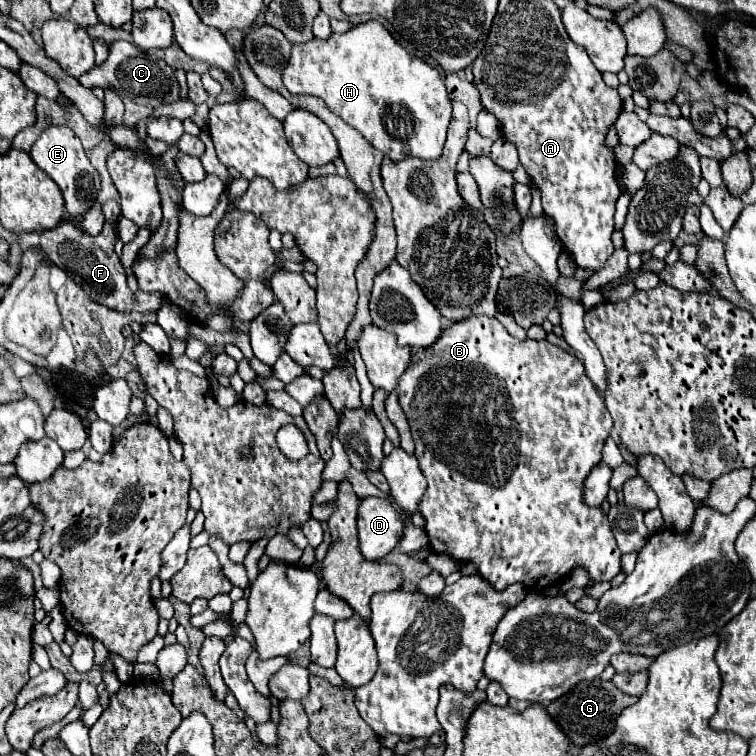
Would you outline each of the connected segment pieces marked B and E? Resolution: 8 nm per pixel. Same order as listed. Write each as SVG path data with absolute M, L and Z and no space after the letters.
M473 316L461 322L451 324L439 338L437 344L429 350L419 350L413 354L409 370L399 378L399 402L405 410L405 416L411 424L415 440L415 456L419 460L421 472L427 478L427 490L419 502L419 512L425 518L425 530L431 542L431 550L437 554L447 554L457 562L477 564L477 572L495 588L503 590L515 582L521 582L531 588L547 588L553 582L561 582L575 568L585 568L591 582L613 580L621 570L621 552L615 544L609 520L601 508L585 506L583 502L583 482L587 474L601 462L601 450L605 440L611 434L613 420L605 408L603 398L599 396L593 382L585 376L585 366L569 352L559 346L549 344L547 340L517 340L507 334L503 324L491 316Z
M49 126L49 130L45 130L45 134L41 134L41 138L33 144L29 154L33 162L59 186L65 198L67 220L77 228L81 228L79 216L83 216L97 202L97 194L101 190L101 178L99 178L99 172L89 162L77 134L73 134L73 130L65 126L53 126L53 128Z

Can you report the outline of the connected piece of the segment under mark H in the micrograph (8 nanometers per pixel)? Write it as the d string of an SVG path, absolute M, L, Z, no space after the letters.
M377 20L357 24L345 34L331 34L325 40L313 38L305 44L293 46L291 56L283 66L283 86L291 94L321 98L331 112L341 116L375 150L383 152L393 162L399 162L407 156L423 160L435 160L441 156L451 120L451 100L443 80L433 66L417 56L411 56L399 42L395 42Z

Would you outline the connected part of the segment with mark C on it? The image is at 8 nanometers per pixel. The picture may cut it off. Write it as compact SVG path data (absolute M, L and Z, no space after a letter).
M127 40L113 42L109 48L109 58L101 66L95 66L91 72L79 76L79 82L85 88L113 86L117 90L117 94L131 98L137 104L147 104L153 108L157 108L165 102L179 100L179 84L177 84L173 68L163 58L159 58L155 52L143 50Z

